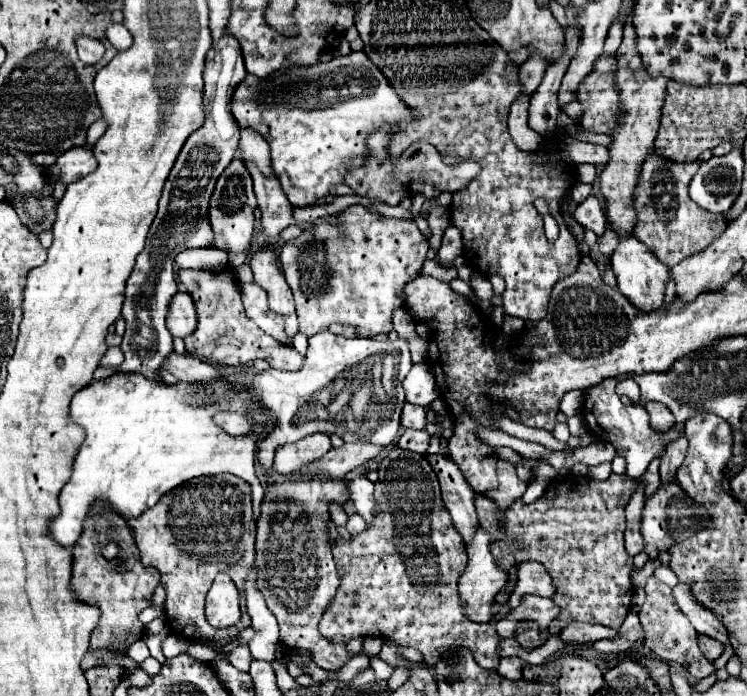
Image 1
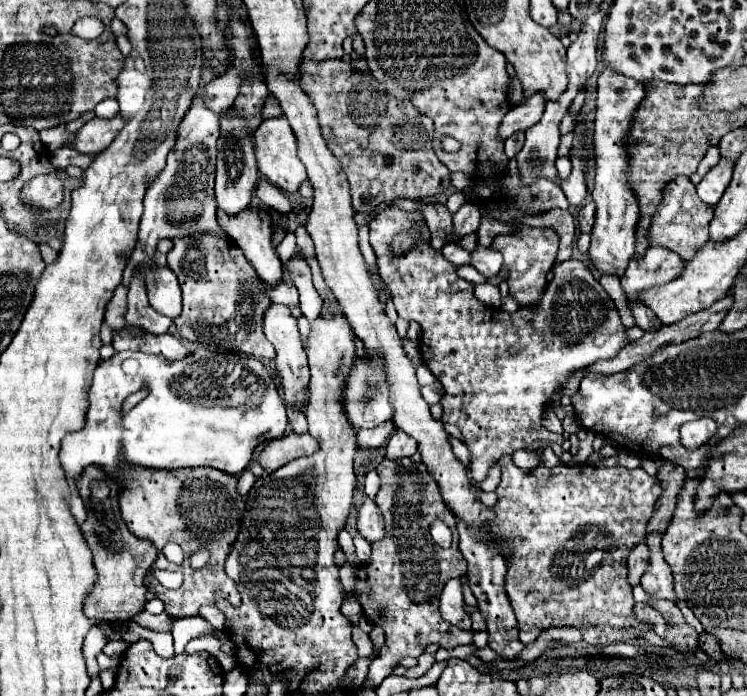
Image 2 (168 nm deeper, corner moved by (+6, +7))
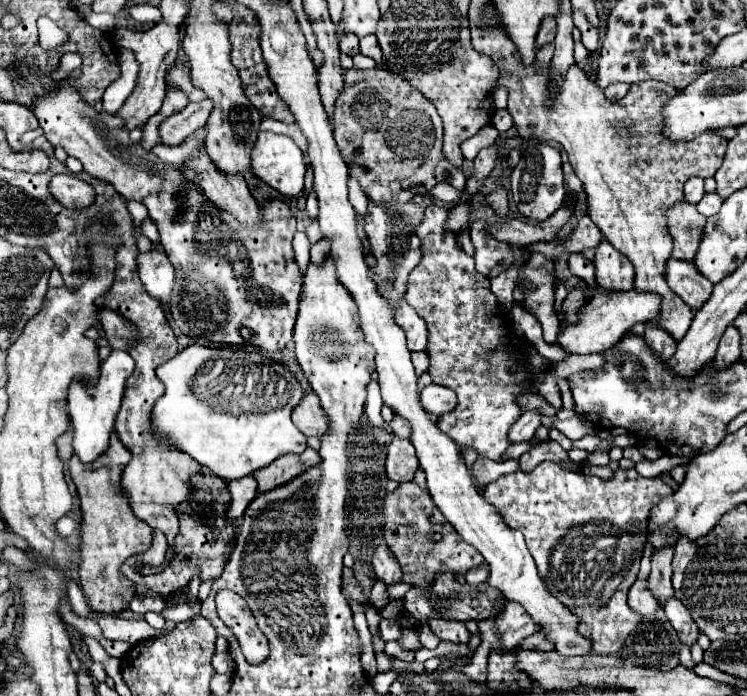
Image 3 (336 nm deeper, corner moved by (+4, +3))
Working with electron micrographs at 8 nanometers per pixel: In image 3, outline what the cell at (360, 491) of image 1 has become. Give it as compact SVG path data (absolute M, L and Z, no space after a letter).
M380 543L376 549L374 549L374 557L372 557L372 567L374 567L374 573L376 577L390 585L390 583L398 583L400 577L402 577L402 571L400 571L400 565L398 561L394 559L390 547L386 543Z

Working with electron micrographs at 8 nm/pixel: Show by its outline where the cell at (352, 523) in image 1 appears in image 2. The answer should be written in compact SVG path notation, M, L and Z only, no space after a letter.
M360 535L354 537L354 545L356 545L356 557L358 557L358 563L368 563L370 561L370 543L364 543Z

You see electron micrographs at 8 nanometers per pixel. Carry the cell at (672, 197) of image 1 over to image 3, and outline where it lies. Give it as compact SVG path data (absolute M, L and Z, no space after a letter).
M682 197L682 201L670 205L670 209L666 211L666 221L674 239L672 257L682 261L694 261L706 225L706 217L698 213L694 203Z

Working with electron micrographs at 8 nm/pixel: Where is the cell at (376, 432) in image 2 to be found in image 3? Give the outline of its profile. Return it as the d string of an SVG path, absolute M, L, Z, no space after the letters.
M394 415L394 419L390 421L390 427L392 427L392 435L396 435L396 437L410 437L410 425L402 417Z

